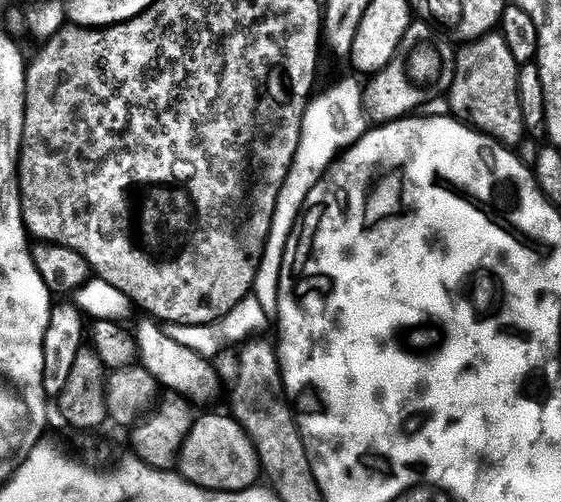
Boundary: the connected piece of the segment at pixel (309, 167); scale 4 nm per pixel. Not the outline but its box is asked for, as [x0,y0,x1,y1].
[271,80,371,236]

